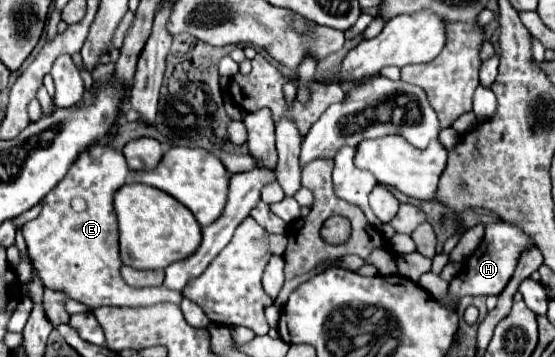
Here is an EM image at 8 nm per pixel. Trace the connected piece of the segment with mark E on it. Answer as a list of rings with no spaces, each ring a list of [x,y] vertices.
[[[98,142],[98,146],[86,150],[86,154],[74,162],[66,178],[46,194],[46,206],[38,218],[24,224],[22,234],[26,238],[30,258],[34,260],[46,288],[62,290],[90,308],[182,302],[182,294],[176,290],[166,290],[164,286],[134,290],[126,286],[120,276],[122,260],[118,256],[118,228],[112,202],[116,190],[126,182],[128,172],[124,154],[104,148],[104,142]]]

